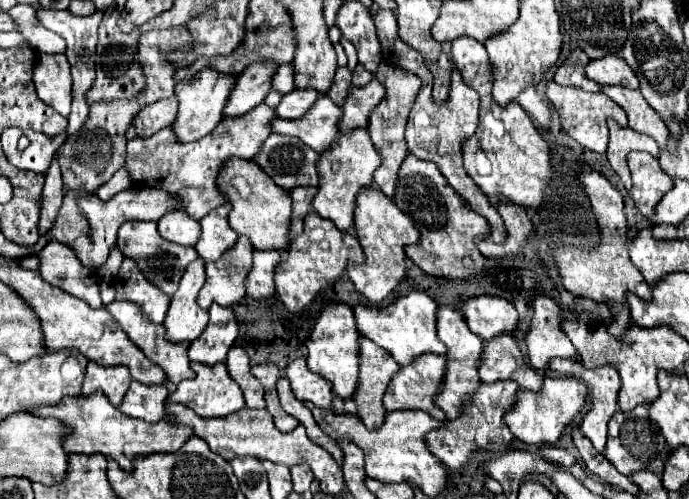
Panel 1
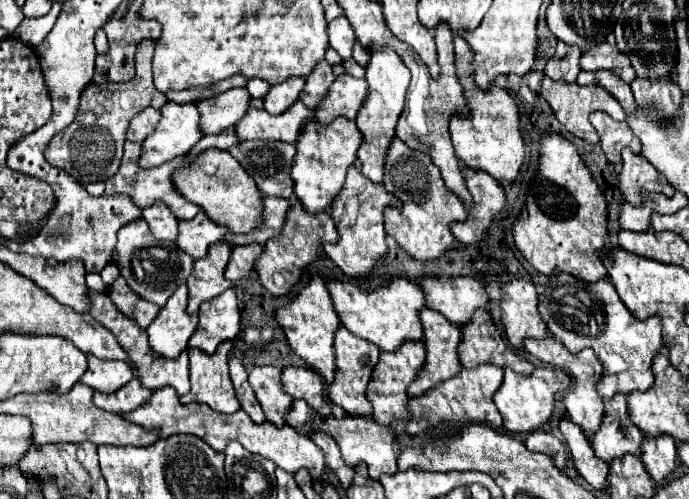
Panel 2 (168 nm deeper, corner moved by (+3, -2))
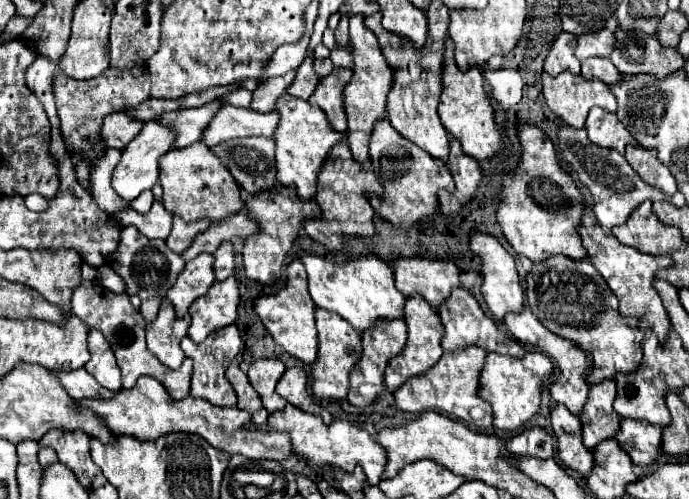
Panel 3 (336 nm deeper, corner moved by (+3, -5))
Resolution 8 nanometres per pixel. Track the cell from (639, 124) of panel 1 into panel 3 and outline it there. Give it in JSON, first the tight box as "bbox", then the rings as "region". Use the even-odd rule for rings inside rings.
{"bbox":[581,57,621,85],"region":[[[591,57],[589,61],[583,61],[581,63],[581,77],[585,77],[585,79],[599,79],[599,81],[605,81],[607,85],[621,81],[621,73],[605,57],[595,57],[595,59]]]}

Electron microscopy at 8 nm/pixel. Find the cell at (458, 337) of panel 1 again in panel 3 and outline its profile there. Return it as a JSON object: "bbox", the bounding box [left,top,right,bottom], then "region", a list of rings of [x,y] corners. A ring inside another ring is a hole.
{"bbox":[385,297,443,391],"region":[[[407,297],[403,319],[407,323],[407,343],[405,343],[405,349],[389,361],[389,367],[385,367],[385,387],[389,391],[395,391],[397,387],[401,387],[413,375],[425,373],[443,355],[443,349],[441,349],[441,333],[443,333],[441,331],[441,321],[439,321],[435,309],[427,301],[421,301],[421,297]]]}

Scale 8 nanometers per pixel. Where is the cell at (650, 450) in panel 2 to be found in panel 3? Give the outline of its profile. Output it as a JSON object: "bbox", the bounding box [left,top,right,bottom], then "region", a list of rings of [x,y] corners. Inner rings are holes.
{"bbox":[615,419,661,465],"region":[[[621,419],[615,441],[625,449],[625,453],[629,453],[635,465],[651,465],[659,457],[661,429],[657,425],[649,425],[649,421]]]}

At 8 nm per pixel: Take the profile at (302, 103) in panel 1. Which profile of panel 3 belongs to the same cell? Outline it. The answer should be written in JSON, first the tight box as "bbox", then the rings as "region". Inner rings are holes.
{"bbox":[249,71,295,113],"region":[[[289,71],[281,77],[271,77],[271,79],[265,79],[257,85],[257,89],[253,91],[253,99],[251,99],[251,105],[249,109],[257,109],[261,113],[269,113],[275,109],[275,101],[281,93],[285,93],[285,89],[293,83],[293,77],[295,77],[295,71]]]}

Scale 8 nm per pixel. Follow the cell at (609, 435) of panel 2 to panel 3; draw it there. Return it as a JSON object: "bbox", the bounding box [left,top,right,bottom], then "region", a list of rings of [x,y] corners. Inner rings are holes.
{"bbox":[579,379,621,449],"region":[[[605,379],[597,385],[591,385],[585,409],[579,413],[583,443],[587,449],[593,449],[605,439],[615,437],[621,417],[613,409],[615,401],[615,381]]]}

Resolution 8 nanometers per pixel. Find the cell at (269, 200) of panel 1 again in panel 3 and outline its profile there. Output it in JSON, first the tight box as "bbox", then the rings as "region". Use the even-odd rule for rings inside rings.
{"bbox":[159,141,243,221],"region":[[[201,141],[185,149],[171,149],[165,153],[159,161],[159,183],[165,189],[165,209],[183,221],[195,221],[201,217],[221,221],[243,207],[241,187],[233,183],[233,177],[227,173],[225,165],[221,165],[219,157]]]}

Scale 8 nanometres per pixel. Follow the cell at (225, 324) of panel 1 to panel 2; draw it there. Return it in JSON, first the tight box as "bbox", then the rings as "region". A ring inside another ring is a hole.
{"bbox":[189,290,241,354],"region":[[[225,290],[217,298],[203,302],[199,308],[199,326],[189,338],[189,348],[199,348],[205,354],[215,354],[217,346],[235,340],[241,332],[239,308],[235,290]]]}

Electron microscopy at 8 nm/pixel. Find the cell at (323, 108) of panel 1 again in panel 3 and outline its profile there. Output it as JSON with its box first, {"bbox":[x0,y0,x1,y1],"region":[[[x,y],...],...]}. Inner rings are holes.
{"bbox":[201,105,279,147],"region":[[[223,105],[221,111],[213,115],[213,121],[209,123],[209,129],[205,129],[201,141],[207,147],[211,147],[235,137],[251,137],[251,135],[273,137],[277,121],[279,121],[279,115],[275,111],[257,113],[251,109]]]}

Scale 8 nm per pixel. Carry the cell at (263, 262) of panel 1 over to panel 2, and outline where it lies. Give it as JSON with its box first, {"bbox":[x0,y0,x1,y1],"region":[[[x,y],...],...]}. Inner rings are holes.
{"bbox":[225,244,261,282],"region":[[[247,244],[247,246],[235,246],[231,260],[227,264],[225,278],[231,282],[239,282],[245,278],[253,276],[253,262],[261,256],[261,246],[259,244]]]}

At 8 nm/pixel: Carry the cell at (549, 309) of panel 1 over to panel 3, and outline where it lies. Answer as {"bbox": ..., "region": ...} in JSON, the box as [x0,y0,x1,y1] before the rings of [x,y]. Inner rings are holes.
{"bbox":[469,231,525,319],"region":[[[471,231],[469,249],[471,249],[473,255],[477,255],[481,259],[481,279],[483,279],[481,295],[483,295],[487,307],[491,309],[493,317],[495,319],[503,319],[505,313],[509,313],[509,311],[521,311],[523,309],[523,301],[525,301],[523,289],[521,289],[521,279],[517,275],[513,257],[503,249],[503,245],[495,237],[491,237],[487,233]]]}

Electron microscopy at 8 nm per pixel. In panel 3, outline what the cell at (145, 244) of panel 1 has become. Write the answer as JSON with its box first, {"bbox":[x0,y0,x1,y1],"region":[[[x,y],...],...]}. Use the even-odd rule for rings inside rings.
{"bbox":[107,227,185,299],"region":[[[123,227],[121,229],[121,241],[119,241],[117,249],[109,255],[107,263],[125,281],[125,293],[127,295],[139,295],[141,299],[165,297],[165,293],[173,287],[179,271],[185,267],[183,259],[177,253],[173,253],[165,245],[163,239],[149,241],[135,227]]]}

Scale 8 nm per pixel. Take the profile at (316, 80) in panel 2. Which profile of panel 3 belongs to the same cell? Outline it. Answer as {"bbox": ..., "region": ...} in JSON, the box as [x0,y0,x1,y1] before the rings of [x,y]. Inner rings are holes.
{"bbox":[287,55,319,101],"region":[[[309,55],[309,57],[305,57],[305,61],[299,65],[297,75],[295,75],[295,79],[293,79],[293,85],[289,85],[287,93],[293,95],[293,97],[299,97],[299,99],[303,99],[303,101],[307,101],[307,99],[311,97],[311,93],[315,91],[317,83],[319,83],[319,75],[315,73],[315,69],[313,69],[313,59],[311,59],[311,55]]]}

